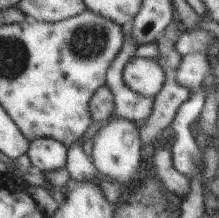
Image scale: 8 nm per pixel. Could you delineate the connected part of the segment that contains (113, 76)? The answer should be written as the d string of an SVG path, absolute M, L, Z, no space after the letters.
M129 25L125 27L124 44L121 52L115 56L107 70L106 84L109 86L109 90L113 92L114 110L106 122L111 122L113 118L119 118L119 120L143 123L148 120L153 109L155 97L149 98L149 96L135 94L133 90L129 90L123 84L123 68L131 58L134 58L133 55L140 46L140 44L137 44L137 40L129 34L129 27Z

